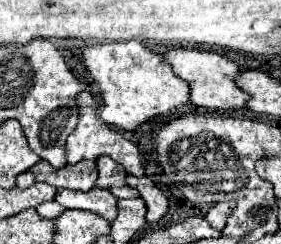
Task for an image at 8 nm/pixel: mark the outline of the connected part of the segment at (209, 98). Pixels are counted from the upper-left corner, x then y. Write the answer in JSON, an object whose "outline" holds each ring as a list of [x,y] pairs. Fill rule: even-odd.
{"outline":[[[171,49],[161,55],[167,65],[171,65],[173,73],[189,83],[191,89],[191,103],[197,107],[207,109],[235,109],[243,107],[247,101],[247,93],[243,93],[235,83],[235,75],[239,73],[239,67],[227,59],[225,55],[211,53],[211,51],[197,51],[197,49]]]}

